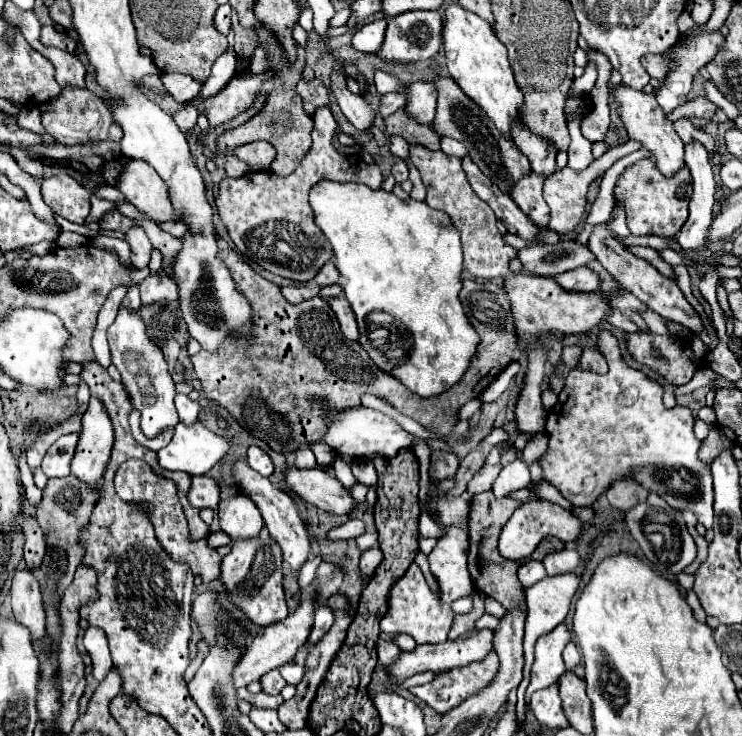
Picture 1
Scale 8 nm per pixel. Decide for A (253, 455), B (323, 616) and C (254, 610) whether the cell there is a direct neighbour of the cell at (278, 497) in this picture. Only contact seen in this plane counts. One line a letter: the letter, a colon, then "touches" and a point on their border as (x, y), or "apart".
A: touches (255, 470)
B: apart
C: touches (276, 542)

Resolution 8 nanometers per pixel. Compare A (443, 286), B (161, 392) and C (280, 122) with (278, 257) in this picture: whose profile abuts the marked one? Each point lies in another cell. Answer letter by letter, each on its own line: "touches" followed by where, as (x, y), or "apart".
A: touches (314, 213)
B: apart
C: touches (302, 159)

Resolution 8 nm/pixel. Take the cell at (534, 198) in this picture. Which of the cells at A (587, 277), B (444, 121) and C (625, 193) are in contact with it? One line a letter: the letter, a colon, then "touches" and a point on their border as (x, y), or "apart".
A: apart
B: touches (518, 181)
C: apart

